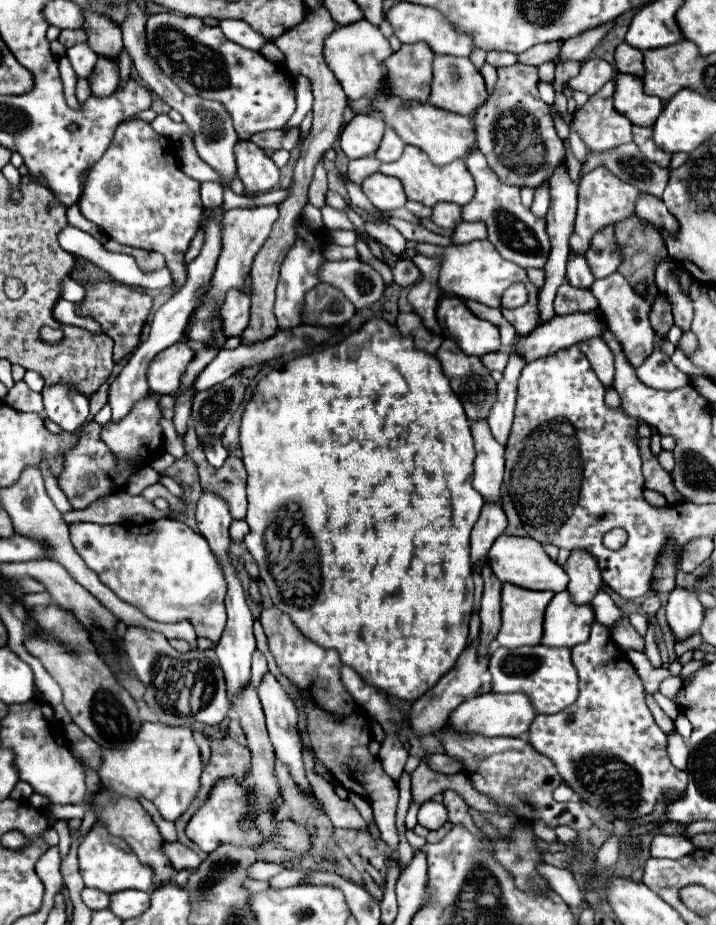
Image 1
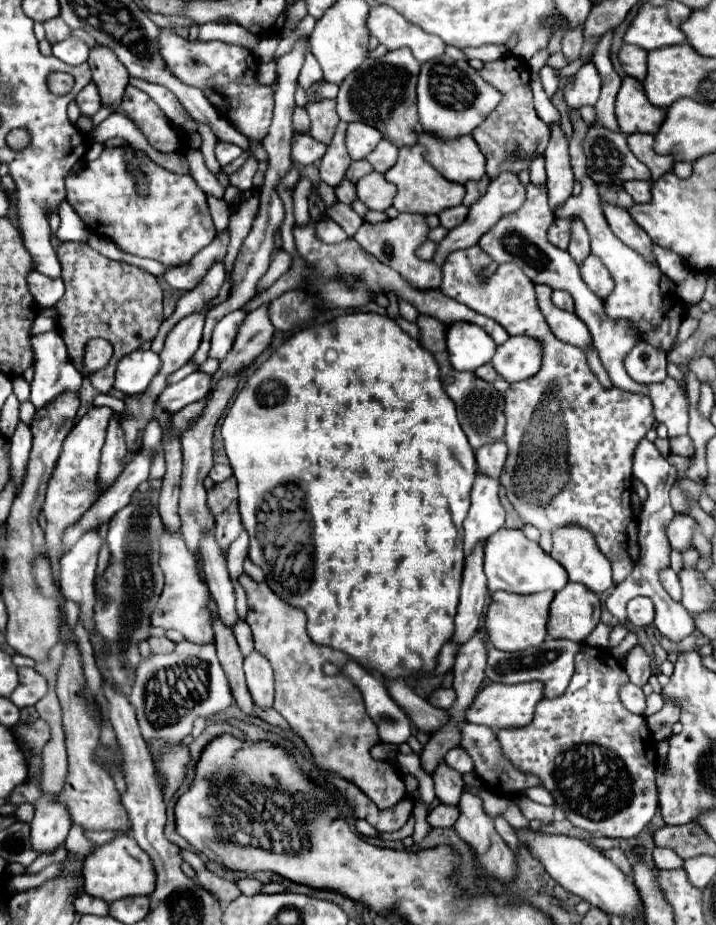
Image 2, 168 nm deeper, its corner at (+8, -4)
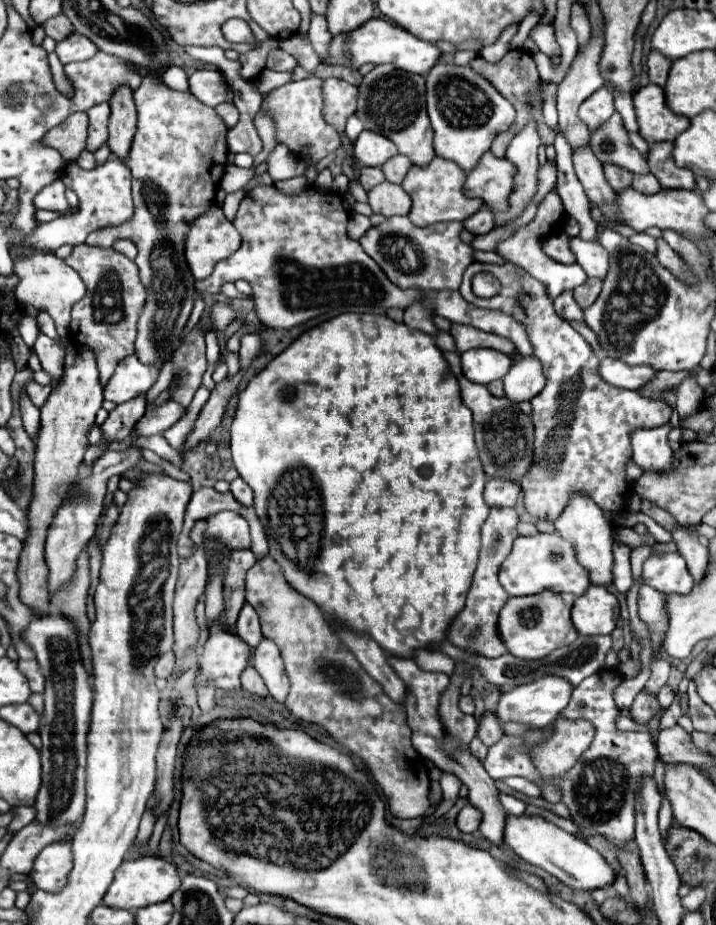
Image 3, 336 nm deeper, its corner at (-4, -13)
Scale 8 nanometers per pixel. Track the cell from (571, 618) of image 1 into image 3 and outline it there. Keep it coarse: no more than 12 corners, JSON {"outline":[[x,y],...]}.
{"outline":[[601,585],[575,599],[571,619],[581,635],[609,635],[619,599]]}

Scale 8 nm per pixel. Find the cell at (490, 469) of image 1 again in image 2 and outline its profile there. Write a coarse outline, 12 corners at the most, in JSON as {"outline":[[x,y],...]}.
{"outline":[[477,472],[463,522],[465,554],[503,528],[499,480]]}

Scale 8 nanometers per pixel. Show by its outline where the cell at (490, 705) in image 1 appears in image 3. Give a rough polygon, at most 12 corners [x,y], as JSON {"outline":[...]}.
{"outline":[[541,677],[503,693],[501,723],[551,725],[573,685]]}

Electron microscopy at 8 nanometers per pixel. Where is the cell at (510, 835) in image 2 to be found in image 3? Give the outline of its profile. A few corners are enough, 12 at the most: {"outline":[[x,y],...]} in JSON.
{"outline":[[506,793],[499,801],[508,815],[522,815],[524,801]]}

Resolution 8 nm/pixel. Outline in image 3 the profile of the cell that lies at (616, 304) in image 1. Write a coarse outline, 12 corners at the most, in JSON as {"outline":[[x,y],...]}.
{"outline":[[569,239],[589,277],[607,275],[609,253],[599,241]]}

